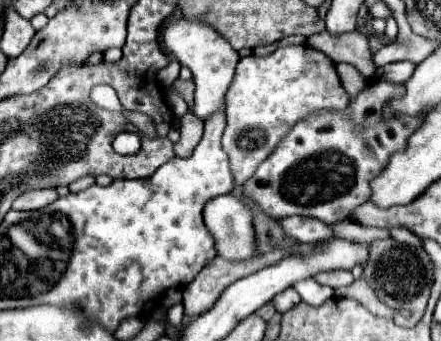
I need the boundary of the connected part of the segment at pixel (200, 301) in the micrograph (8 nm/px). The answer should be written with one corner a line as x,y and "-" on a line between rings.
303,243
303,245
291,247
291,249
287,249
287,251
271,251
271,253
265,253
265,255
257,255
257,257
253,257
253,259
247,259
247,261
227,261
227,259
223,259
223,257
211,259
211,261
199,271
199,275
183,289
185,315
187,315
187,317
197,317
197,315
209,311
209,309
213,307
213,303
219,299
219,295
223,293
223,289
229,287
231,283
235,283
237,279
247,277
249,273
255,273
257,269
263,269
263,267
267,267
267,265
273,265
273,263
281,261
283,257
287,257
287,255
291,255
291,253
309,253
313,247
315,247
315,245
305,245
305,243

